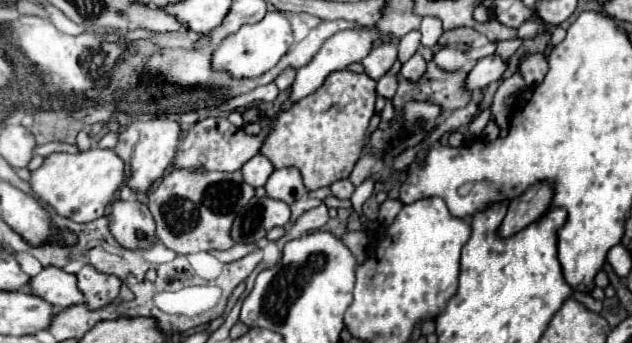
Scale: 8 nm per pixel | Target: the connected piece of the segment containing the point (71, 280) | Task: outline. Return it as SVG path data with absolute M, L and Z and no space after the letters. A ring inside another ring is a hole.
M45 266L37 276L29 280L27 288L31 294L47 300L57 310L83 302L75 274L67 274L55 266Z

